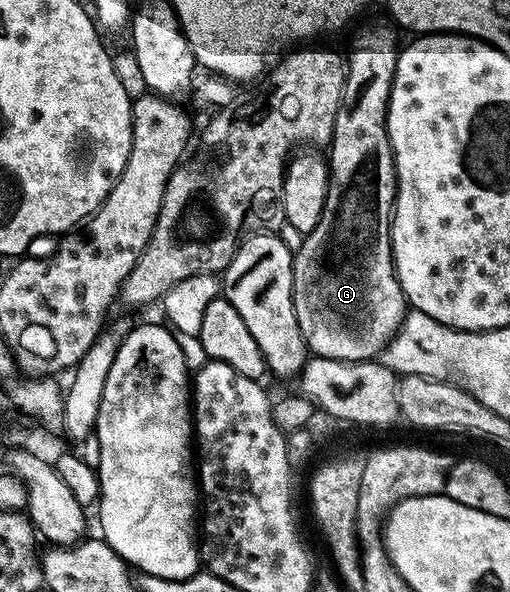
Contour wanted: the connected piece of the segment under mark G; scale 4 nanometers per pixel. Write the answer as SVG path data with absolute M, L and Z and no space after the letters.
M388 19L373 20L370 24L356 25L357 33L349 44L349 56L347 52L347 67L345 70L345 85L341 91L341 101L335 114L335 126L333 127L333 139L327 148L327 163L329 166L329 189L327 198L323 202L323 214L315 226L315 230L304 233L301 245L296 245L293 254L293 305L295 306L295 318L299 322L299 330L305 339L306 349L313 356L322 356L332 360L372 360L385 349L389 339L397 333L397 327L404 320L407 311L407 301L403 290L397 281L395 266L393 265L393 251L391 250L391 238L389 237L389 221L393 219L393 199L397 196L397 171L393 165L393 151L389 145L389 135L385 129L385 110L389 104L391 82L397 65L398 29Z

